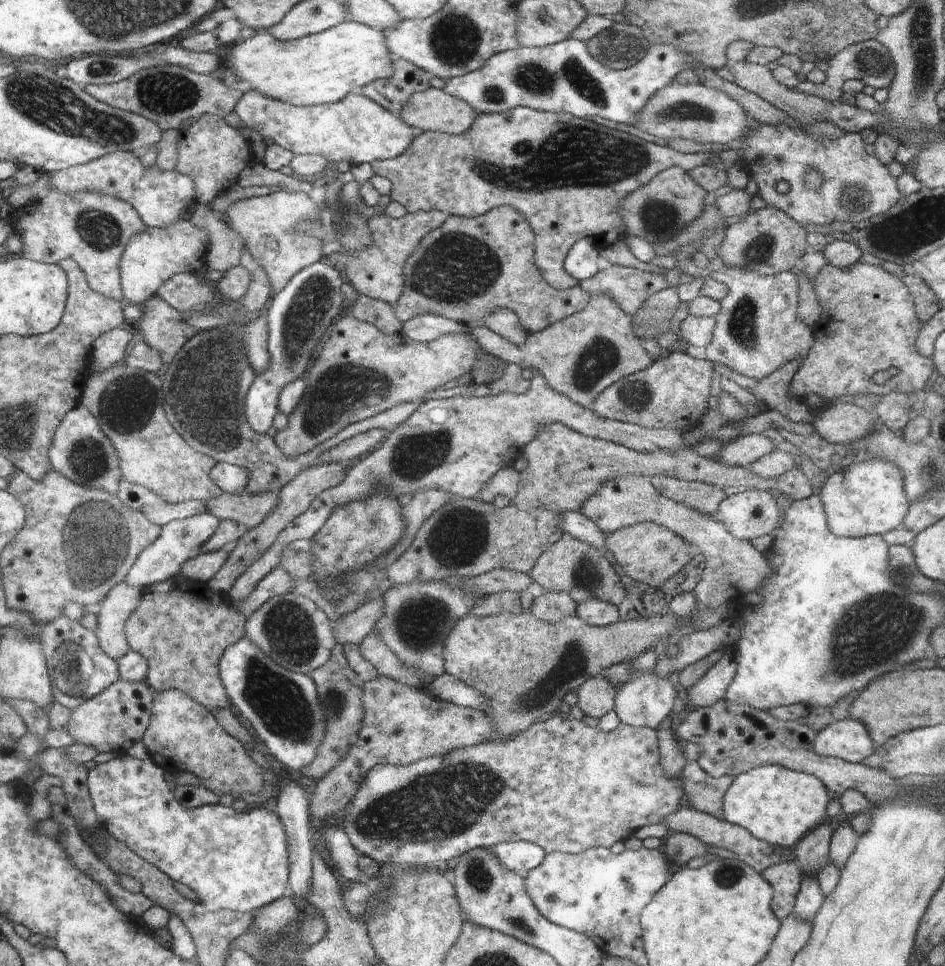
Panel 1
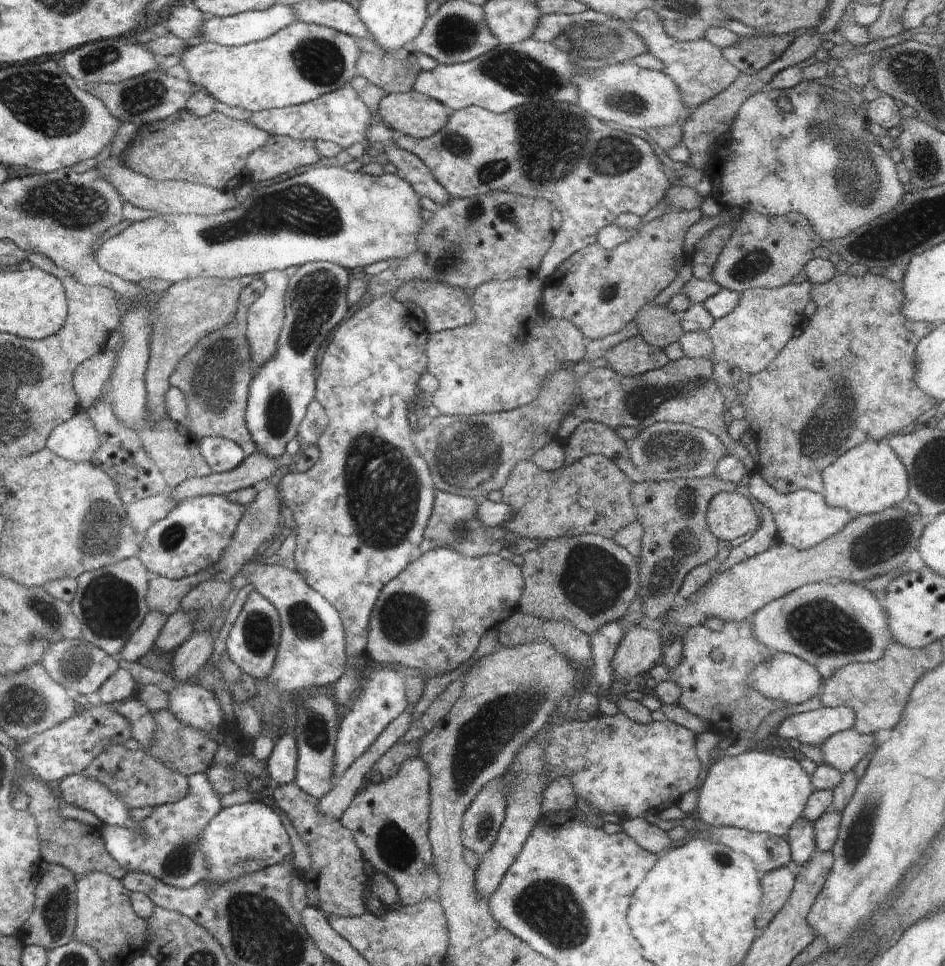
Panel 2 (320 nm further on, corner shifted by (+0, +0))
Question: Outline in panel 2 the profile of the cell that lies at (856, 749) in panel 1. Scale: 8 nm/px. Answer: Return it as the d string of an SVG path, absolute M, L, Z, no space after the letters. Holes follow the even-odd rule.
M842 705L837 707L821 707L802 713L795 713L787 716L775 729L774 735L782 739L796 739L800 744L812 744L819 746L829 736L837 732L853 728L855 712L849 706Z

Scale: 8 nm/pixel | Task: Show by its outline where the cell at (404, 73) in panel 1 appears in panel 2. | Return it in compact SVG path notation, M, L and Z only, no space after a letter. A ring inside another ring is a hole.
M372 38L360 39L360 45L357 67L367 81L379 86L385 95L413 90L416 75L421 70L414 52L384 50Z

